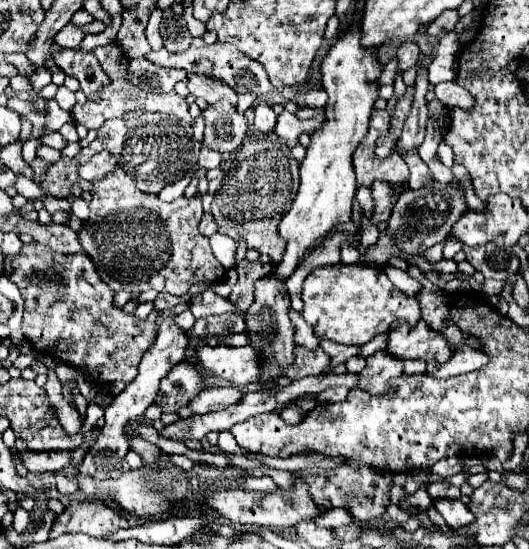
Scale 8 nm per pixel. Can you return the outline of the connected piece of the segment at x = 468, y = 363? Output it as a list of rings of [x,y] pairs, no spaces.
[[[457,346],[457,350],[453,352],[453,356],[449,358],[447,364],[437,364],[437,362],[428,362],[426,364],[426,372],[433,374],[433,378],[443,380],[443,378],[451,378],[451,376],[459,376],[459,374],[467,374],[471,370],[479,370],[481,366],[485,366],[487,358],[485,354],[481,354],[479,350],[473,350],[469,346]]]

